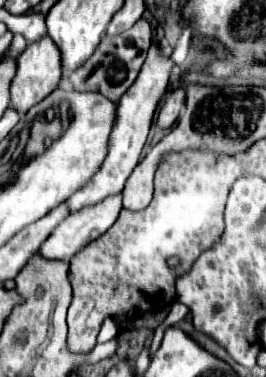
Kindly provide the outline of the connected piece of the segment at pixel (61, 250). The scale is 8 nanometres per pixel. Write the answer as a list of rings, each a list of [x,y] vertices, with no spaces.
[[[115,195],[91,209],[81,209],[81,213],[69,215],[55,227],[37,255],[41,259],[69,261],[75,253],[79,253],[79,249],[87,247],[91,241],[95,241],[95,237],[101,237],[117,221],[119,211],[121,195]]]

